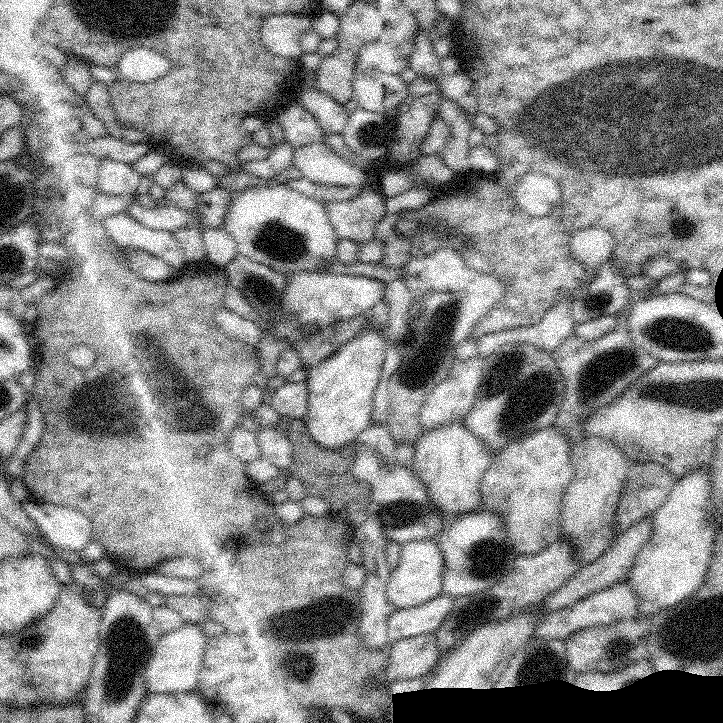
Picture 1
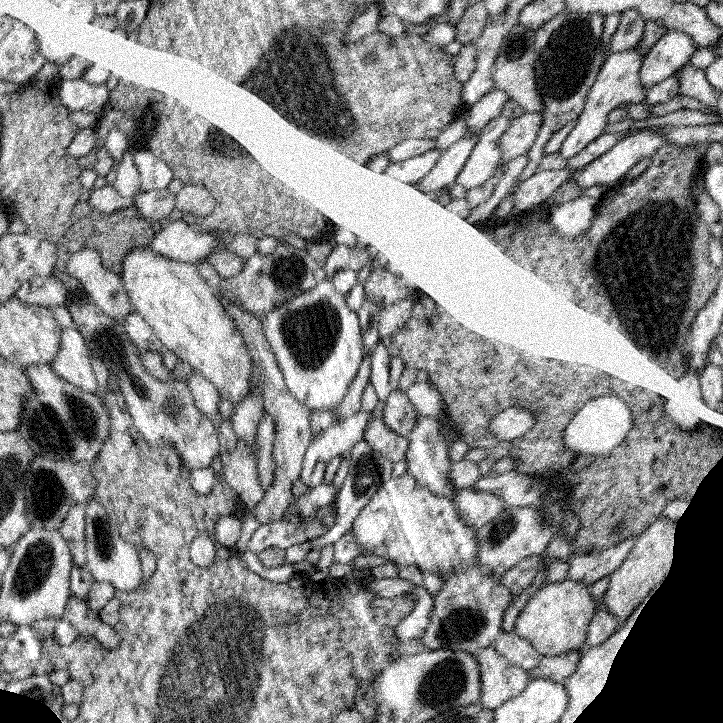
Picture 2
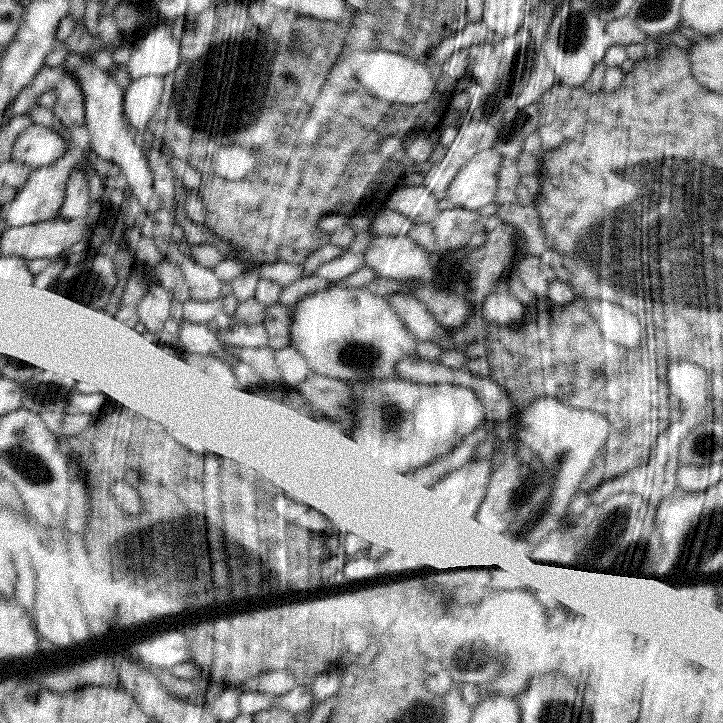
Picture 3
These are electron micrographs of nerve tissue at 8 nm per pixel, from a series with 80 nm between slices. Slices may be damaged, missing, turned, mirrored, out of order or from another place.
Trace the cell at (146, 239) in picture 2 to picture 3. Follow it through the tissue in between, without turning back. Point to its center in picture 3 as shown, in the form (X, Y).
(402, 598)

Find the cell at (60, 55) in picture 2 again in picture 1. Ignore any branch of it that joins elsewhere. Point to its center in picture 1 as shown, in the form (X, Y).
(176, 664)

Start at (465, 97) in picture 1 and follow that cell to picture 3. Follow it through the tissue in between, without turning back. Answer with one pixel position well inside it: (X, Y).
(527, 217)

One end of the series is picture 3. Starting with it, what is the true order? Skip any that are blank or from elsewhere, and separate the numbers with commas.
3, 1, 2

